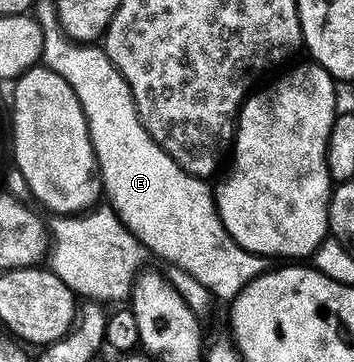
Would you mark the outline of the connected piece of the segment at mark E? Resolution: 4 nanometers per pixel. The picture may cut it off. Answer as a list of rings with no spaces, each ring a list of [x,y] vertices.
[[[51,24],[44,29],[42,62],[62,76],[79,97],[87,116],[87,124],[90,125],[91,140],[94,142],[98,169],[108,200],[110,196],[109,205],[153,257],[155,254],[171,262],[171,267],[188,272],[188,276],[200,280],[200,284],[204,284],[204,288],[208,288],[208,292],[212,292],[219,303],[225,304],[234,303],[252,280],[267,273],[267,259],[240,248],[240,244],[228,236],[228,228],[224,228],[218,219],[215,191],[209,190],[206,187],[209,185],[203,179],[184,172],[184,168],[180,168],[180,164],[176,164],[176,160],[172,160],[172,156],[168,156],[168,152],[164,152],[156,140],[152,140],[152,136],[148,136],[136,112],[132,92],[105,49],[94,44],[76,44],[61,28]]]

